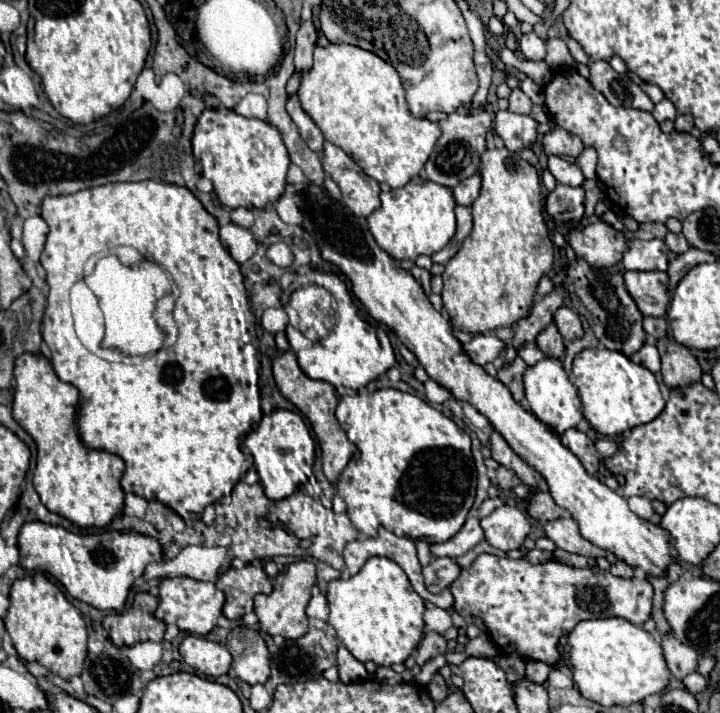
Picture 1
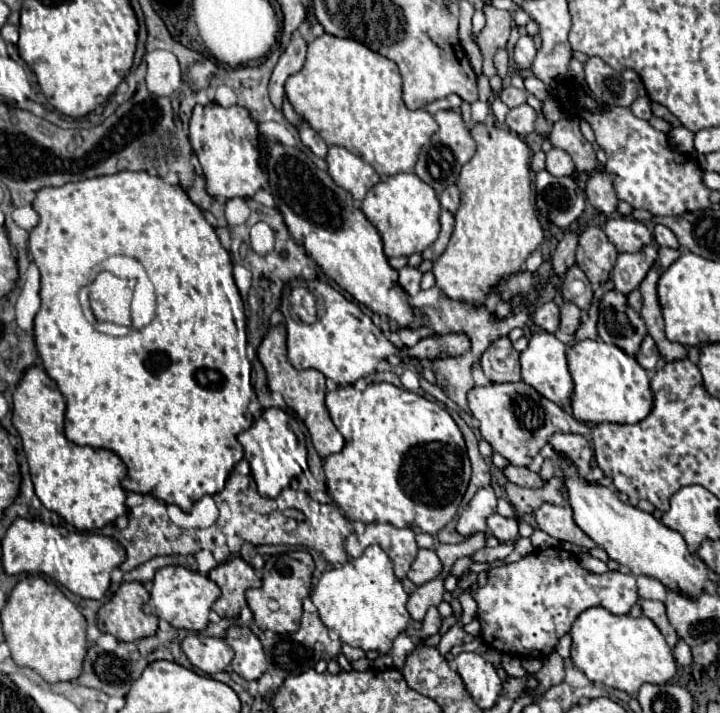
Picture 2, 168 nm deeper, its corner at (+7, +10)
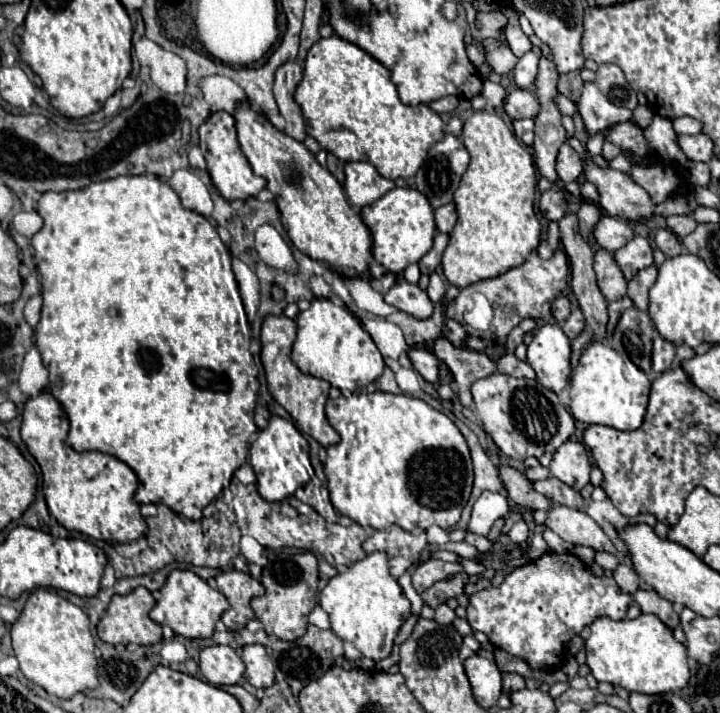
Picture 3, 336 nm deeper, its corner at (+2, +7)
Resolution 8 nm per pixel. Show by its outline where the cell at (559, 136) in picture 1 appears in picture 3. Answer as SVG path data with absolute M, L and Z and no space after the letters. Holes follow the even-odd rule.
M587 163L587 169L583 173L585 173L587 181L597 185L597 191L601 197L599 203L607 211L607 215L625 217L629 221L647 221L647 219L655 217L655 203L649 201L649 193L645 189L641 189L641 185L637 185L629 175L615 171L611 167L597 167L593 163Z

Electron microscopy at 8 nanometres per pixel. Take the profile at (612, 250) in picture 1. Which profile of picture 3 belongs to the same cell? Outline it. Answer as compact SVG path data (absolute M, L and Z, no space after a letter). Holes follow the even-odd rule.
M599 249L595 253L595 273L597 273L597 285L607 301L617 301L627 293L627 281L621 273L621 269L615 265L611 253L605 249Z

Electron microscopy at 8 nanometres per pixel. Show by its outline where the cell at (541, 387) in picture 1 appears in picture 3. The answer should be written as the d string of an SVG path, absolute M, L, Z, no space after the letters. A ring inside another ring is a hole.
M545 323L533 333L533 341L527 345L527 361L537 373L537 381L559 393L571 383L571 365L569 365L569 355L571 355L571 341L563 333L563 329L557 323Z

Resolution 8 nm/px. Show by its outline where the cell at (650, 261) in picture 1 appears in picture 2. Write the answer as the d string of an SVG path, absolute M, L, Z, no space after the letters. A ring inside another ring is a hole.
M624 216L610 218L606 222L604 230L620 254L624 254L624 252L632 254L632 252L642 250L644 246L652 244L652 232L648 230L648 226L642 222L636 222L632 218L624 218Z

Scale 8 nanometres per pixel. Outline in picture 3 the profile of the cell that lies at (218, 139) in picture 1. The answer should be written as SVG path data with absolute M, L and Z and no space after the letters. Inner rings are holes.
M217 111L213 113L201 127L199 127L199 137L201 137L201 151L205 155L207 161L207 171L215 183L215 187L219 189L219 193L227 199L247 199L247 197L255 197L263 187L265 187L265 179L255 175L247 157L243 155L239 143L237 143L237 131L235 131L235 119L231 113L225 111Z

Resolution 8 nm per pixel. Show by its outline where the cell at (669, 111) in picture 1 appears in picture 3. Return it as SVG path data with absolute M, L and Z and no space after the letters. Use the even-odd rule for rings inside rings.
M679 117L679 119L675 119L673 121L673 129L677 131L677 133L685 133L685 135L695 135L695 133L699 133L701 131L701 121L697 121L697 119L691 119L691 117Z

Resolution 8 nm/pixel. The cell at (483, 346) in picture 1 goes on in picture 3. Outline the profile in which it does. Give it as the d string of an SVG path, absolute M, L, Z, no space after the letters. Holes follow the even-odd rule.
M313 299L311 307L297 315L297 327L299 329L291 359L303 373L325 379L331 383L331 387L337 387L341 391L363 389L365 385L381 377L385 363L373 339L351 313L337 307L331 299Z

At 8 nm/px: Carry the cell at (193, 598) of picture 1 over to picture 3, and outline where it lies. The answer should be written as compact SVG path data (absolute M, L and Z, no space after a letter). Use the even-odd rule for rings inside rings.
M173 571L163 589L161 599L151 609L149 617L159 625L169 625L177 635L189 637L189 639L207 639L215 631L215 623L221 619L221 615L229 609L229 601L225 595L221 595L217 589L211 589L207 581L197 577L191 571Z

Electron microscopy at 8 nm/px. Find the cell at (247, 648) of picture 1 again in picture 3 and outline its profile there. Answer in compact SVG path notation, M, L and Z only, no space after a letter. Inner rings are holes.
M247 645L241 651L245 663L245 677L253 687L271 687L275 681L275 665L263 645Z

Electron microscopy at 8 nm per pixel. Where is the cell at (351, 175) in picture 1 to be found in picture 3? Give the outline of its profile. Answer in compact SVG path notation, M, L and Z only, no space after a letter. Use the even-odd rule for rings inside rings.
M367 161L345 163L345 193L353 207L365 207L385 195L395 187L395 181L389 181L377 173L377 169Z

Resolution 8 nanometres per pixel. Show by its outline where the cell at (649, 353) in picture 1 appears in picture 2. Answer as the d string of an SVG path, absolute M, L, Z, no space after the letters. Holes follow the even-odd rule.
M650 336L644 338L644 342L640 346L640 352L636 354L636 360L644 370L654 370L656 362L660 360L660 352L658 352L658 348L656 348L656 344Z

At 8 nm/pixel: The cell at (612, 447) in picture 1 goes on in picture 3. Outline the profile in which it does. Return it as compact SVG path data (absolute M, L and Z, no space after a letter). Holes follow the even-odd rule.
M493 373L493 377L475 381L471 393L485 433L495 441L501 453L511 459L523 461L527 457L541 457L545 451L553 453L575 431L575 421L561 405L559 397L535 379Z

